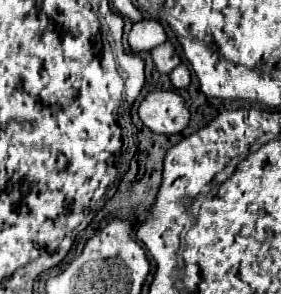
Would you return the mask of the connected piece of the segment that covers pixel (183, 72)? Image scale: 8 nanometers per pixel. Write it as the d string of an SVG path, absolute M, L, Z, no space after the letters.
M180 63L172 73L170 73L170 81L176 89L186 89L190 85L190 71L184 63Z

